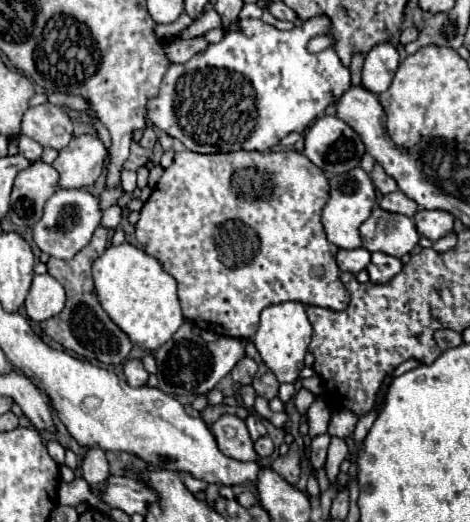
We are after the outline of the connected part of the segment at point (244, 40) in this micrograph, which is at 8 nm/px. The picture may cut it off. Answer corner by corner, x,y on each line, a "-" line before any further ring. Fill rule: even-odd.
315,16
305,20
293,30
277,30
263,20
239,18
237,30
225,32
217,44
207,44
207,48
195,54
185,64
171,64
161,82
157,98
147,102
147,118
171,138
185,144
187,150
199,154
215,152
235,152
235,150
257,150
269,152
287,134
303,134
311,122
325,112
327,106
335,104
339,96
349,90
349,70
341,64
333,48
325,48
319,54
307,52
307,42
315,36
331,32
331,22
325,16

